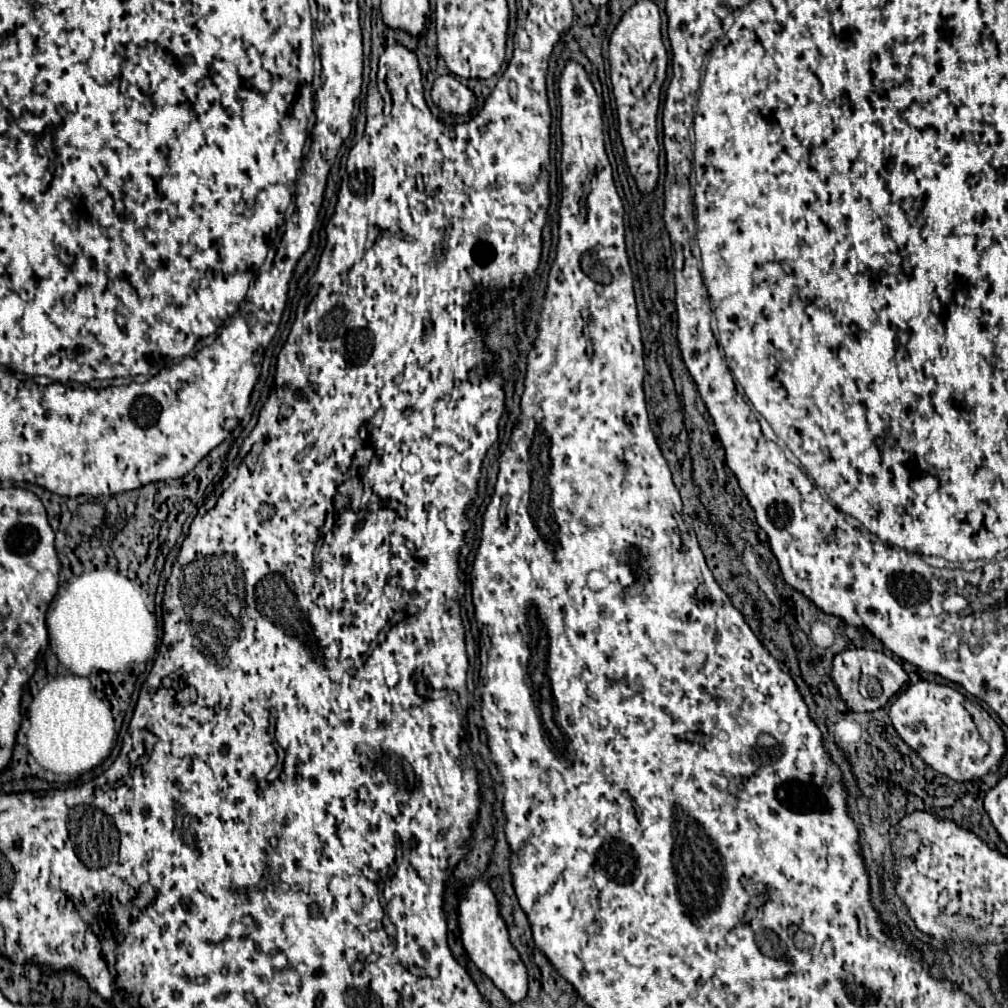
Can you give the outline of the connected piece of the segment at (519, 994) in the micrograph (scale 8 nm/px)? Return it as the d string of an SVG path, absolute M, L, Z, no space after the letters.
M473 879L469 885L461 885L459 889L459 931L461 943L469 955L469 959L485 973L495 987L513 1003L519 1003L527 993L527 969L521 965L517 951L513 949L505 923L497 913L497 899L489 885L481 879Z

